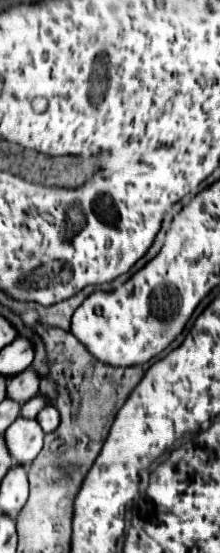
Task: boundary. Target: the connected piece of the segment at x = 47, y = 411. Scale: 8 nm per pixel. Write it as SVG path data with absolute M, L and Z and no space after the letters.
M53 405L43 407L43 409L39 411L37 419L39 419L39 425L41 425L41 429L43 429L45 433L55 431L57 425L59 425L59 413L57 413L57 409L55 409Z

